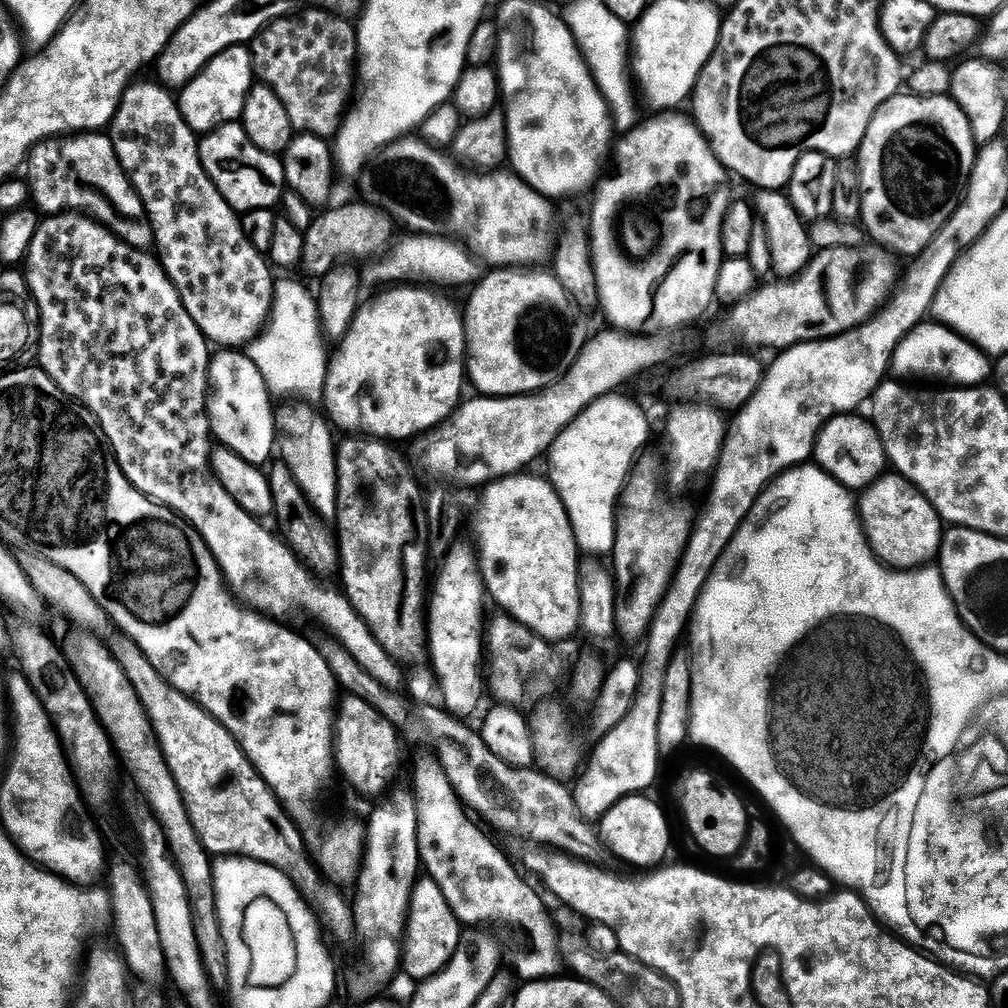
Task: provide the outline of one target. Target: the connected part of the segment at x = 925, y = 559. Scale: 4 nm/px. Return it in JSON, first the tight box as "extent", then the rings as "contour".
{"extent":[858,474,942,570],"contour":[[[885,474],[863,489],[861,496],[864,497],[859,497],[858,515],[864,537],[881,564],[893,570],[915,570],[937,559],[942,521],[927,496],[918,491],[915,484],[899,474]]]}

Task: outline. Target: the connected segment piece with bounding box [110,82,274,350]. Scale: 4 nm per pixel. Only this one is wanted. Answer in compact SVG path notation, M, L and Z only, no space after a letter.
M129 83L124 90L120 108L110 125L110 137L122 170L131 177L133 188L144 203L147 222L156 227L156 244L160 247L158 256L164 271L180 292L181 302L186 306L190 318L194 318L200 331L213 345L220 344L216 346L224 350L249 345L264 330L272 312L273 269L263 255L224 260L224 228L236 228L241 217L228 205L226 198L218 194L214 182L210 182L200 161L197 133L192 131L181 114L177 97L163 83L136 83Z

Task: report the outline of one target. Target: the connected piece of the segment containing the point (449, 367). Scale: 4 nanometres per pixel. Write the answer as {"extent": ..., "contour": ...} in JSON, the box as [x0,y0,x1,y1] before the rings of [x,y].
{"extent":[322,286,468,442],"contour":[[[392,286],[381,296],[376,296],[372,301],[365,303],[356,313],[352,320],[352,328],[346,333],[339,343],[340,348],[336,358],[331,359],[327,365],[327,376],[325,378],[325,388],[322,399],[323,406],[328,407],[328,412],[332,415],[331,423],[337,429],[349,428],[352,434],[367,434],[372,438],[383,438],[388,442],[396,440],[408,440],[411,436],[416,436],[419,432],[428,432],[431,428],[439,429],[448,420],[462,403],[460,395],[466,388],[466,353],[468,350],[468,333],[466,331],[466,316],[463,311],[456,309],[456,304],[452,300],[447,300],[444,296],[439,296],[436,292],[431,292],[428,288],[400,288],[404,286]]]}

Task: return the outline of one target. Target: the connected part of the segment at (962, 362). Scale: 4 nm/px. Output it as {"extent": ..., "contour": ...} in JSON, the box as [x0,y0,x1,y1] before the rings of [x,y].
{"extent":[891,322,990,386],"contour":[[[925,322],[907,336],[892,356],[891,371],[900,376],[925,376],[928,380],[949,380],[952,386],[980,386],[990,376],[989,357],[958,332],[939,322]]]}

